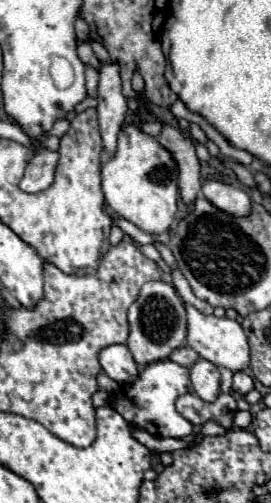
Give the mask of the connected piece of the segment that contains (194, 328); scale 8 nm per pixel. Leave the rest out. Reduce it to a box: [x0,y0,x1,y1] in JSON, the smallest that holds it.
[188,305,250,373]

